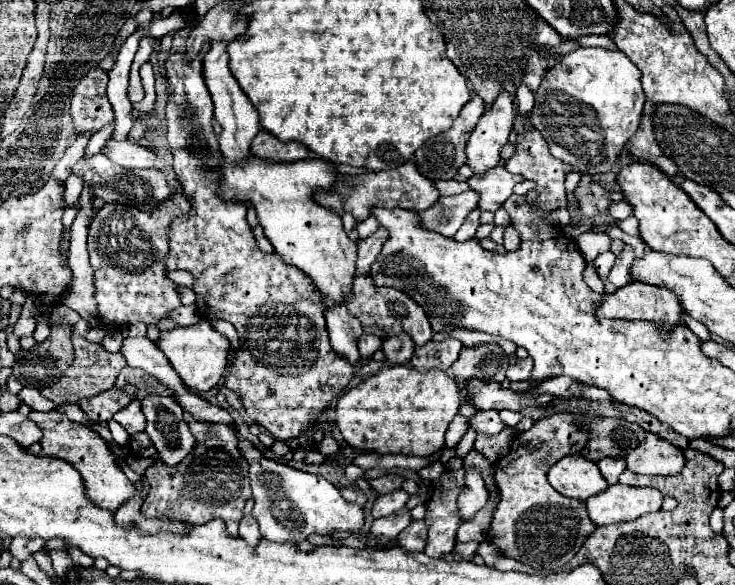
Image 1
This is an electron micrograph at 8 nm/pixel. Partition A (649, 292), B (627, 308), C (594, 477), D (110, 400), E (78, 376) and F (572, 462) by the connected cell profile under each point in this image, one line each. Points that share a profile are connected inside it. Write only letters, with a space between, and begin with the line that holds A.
A B
C F
D
E

